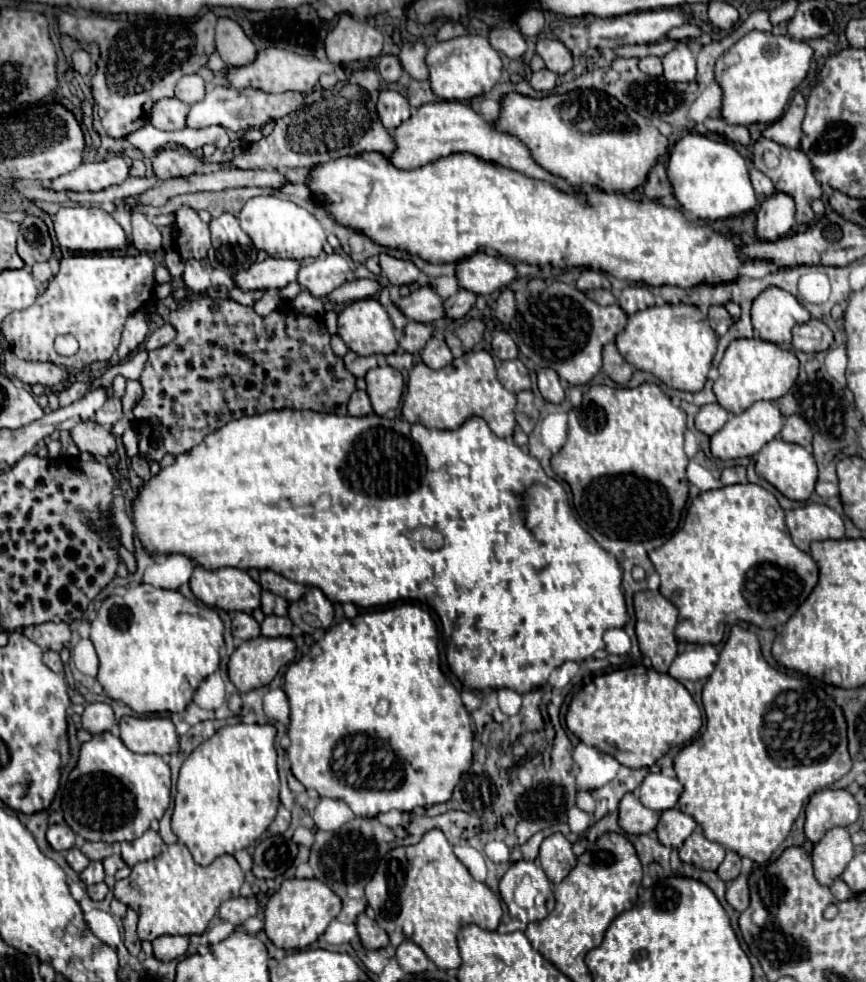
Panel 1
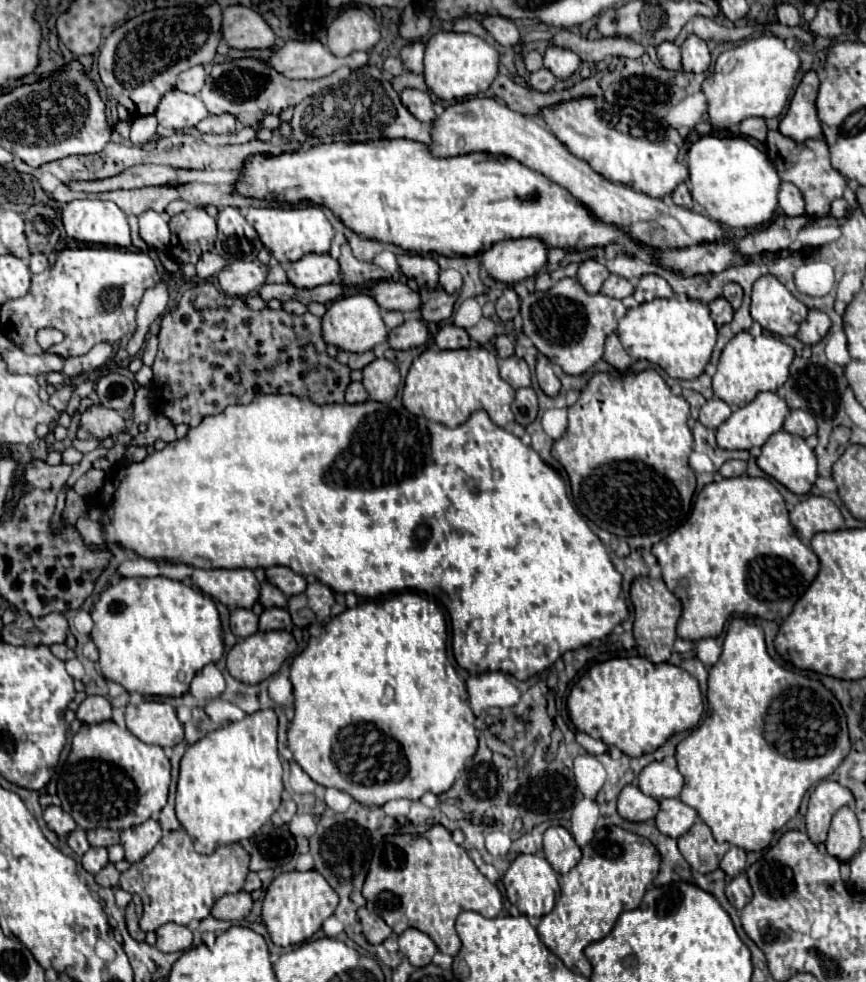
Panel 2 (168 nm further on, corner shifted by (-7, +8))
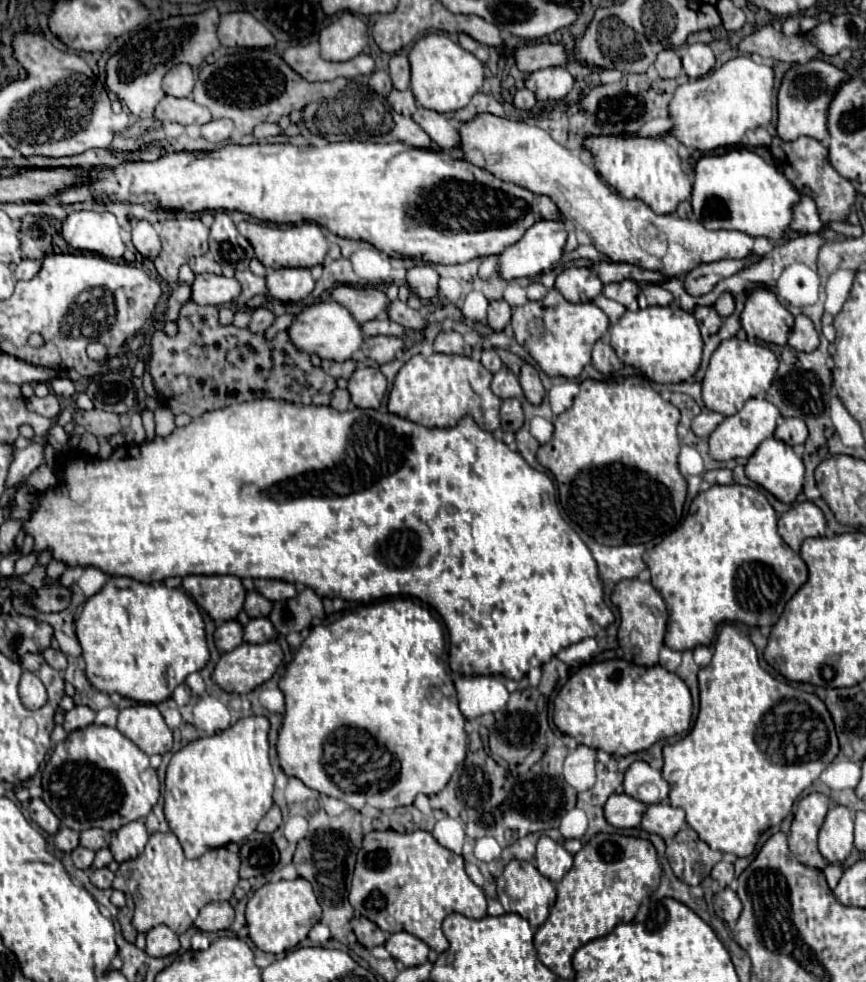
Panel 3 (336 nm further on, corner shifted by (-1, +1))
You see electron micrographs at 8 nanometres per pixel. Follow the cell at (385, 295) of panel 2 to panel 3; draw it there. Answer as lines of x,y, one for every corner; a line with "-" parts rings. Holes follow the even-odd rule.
337,285
331,291
331,299
345,307
357,323
365,323
371,319
379,319
387,311
387,295
375,287
349,287

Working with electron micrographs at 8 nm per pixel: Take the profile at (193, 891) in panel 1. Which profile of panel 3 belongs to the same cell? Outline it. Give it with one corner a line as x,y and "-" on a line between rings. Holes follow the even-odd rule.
153,833
149,835
149,841
139,857
119,865
115,871
113,889
121,889
133,895
133,925
137,931
147,933
155,925
163,923
181,935
193,927
201,907
213,901
229,901
233,897
233,887
239,881
239,851
239,845
229,843
217,849
209,849
197,859
187,859
173,833

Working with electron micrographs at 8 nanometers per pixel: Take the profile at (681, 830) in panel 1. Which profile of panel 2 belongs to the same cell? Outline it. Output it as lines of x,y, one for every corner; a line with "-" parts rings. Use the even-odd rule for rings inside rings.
669,798
661,802
661,810
655,816
657,828
671,838
679,838
683,836
683,832
687,832
687,828
691,828
691,824
697,820
697,812
687,806
685,802
681,802
679,798

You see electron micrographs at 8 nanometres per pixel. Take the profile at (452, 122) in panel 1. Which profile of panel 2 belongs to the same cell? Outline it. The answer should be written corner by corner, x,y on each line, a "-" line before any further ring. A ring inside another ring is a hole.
469,98
465,102
455,102
443,110
441,116
437,116
431,124
431,144
427,146
433,156
457,156
457,154
469,154
469,152
491,152
493,156
511,156
513,160
519,160
521,164
527,164
527,168
535,168
537,172
543,172
549,180
555,180
557,184
563,184
577,200
583,200
599,220
607,220
607,224
619,224
619,228
627,228
631,236
643,236
647,240
649,248
663,250
663,248
683,248
699,242
715,242
723,236
723,230
717,222
709,220
707,216
675,206
670,196
665,198
651,198
643,192
637,192
623,184
613,184
591,170
591,166
579,158
575,158
567,148
543,126
543,122
537,117
519,114
509,110
507,106
501,106
493,98

